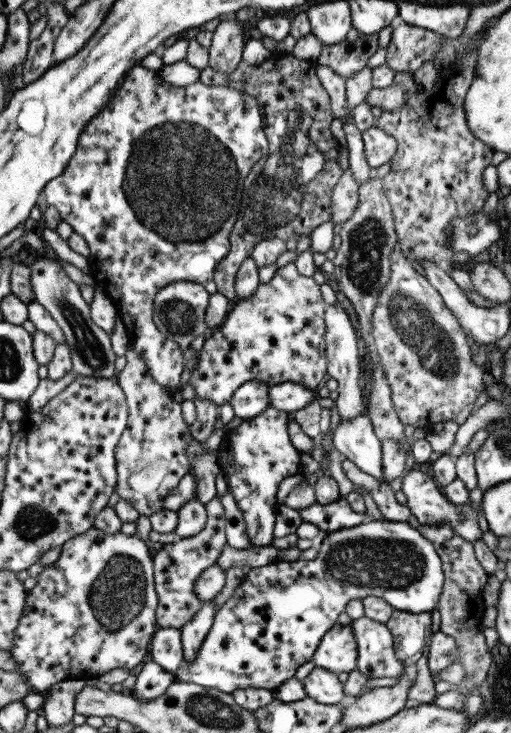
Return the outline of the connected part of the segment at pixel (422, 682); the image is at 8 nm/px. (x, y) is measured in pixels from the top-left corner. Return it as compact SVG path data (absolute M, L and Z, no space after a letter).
M428 644L423 646L423 654L415 661L415 677L407 690L407 700L404 702L406 709L431 703L435 698L434 682L427 666L427 648Z

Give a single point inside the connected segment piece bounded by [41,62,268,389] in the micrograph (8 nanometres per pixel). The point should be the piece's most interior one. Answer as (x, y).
(153, 188)

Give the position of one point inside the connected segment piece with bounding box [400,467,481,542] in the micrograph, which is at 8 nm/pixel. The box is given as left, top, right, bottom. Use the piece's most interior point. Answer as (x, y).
(425, 500)

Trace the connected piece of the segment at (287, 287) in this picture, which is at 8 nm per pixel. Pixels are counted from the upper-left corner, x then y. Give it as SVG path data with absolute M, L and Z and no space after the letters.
M294 263L279 267L267 283L257 285L251 296L232 302L223 322L204 340L197 355L197 367L185 386L191 386L194 396L213 402L218 408L229 403L241 384L251 380L267 386L294 383L315 392L327 378L323 316L326 305L318 285L311 277L299 274Z

